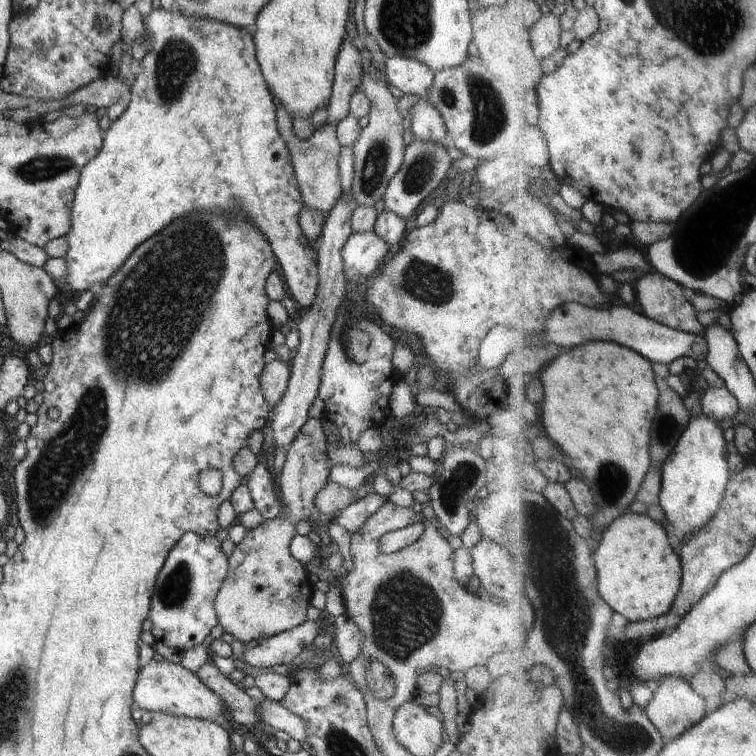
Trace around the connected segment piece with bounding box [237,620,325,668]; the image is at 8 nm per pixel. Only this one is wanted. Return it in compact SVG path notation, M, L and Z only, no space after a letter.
M304 621L301 625L264 639L259 646L247 650L241 660L254 668L272 668L290 665L300 653L310 647L316 637L325 631L324 621Z

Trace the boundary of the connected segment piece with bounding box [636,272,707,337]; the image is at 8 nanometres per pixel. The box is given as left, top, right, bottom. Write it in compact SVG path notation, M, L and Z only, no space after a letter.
M660 272L644 274L638 279L636 295L644 312L675 329L706 337L707 328L696 318L694 304L686 298L684 288Z

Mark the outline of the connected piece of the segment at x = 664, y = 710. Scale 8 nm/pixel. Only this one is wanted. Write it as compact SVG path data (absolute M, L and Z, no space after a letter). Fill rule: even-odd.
M668 678L654 695L646 710L652 722L658 727L658 730L665 736L667 741L676 740L691 728L699 725L709 715L713 707L711 702L682 678Z

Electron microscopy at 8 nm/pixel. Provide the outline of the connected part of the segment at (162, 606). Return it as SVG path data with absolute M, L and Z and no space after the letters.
M187 532L168 553L166 562L156 578L149 612L154 628L150 633L156 641L176 649L181 654L202 645L206 636L210 634L210 630L219 623L214 603L224 579L228 576L229 569L228 558L222 551L220 544L221 542L216 537L201 537Z

